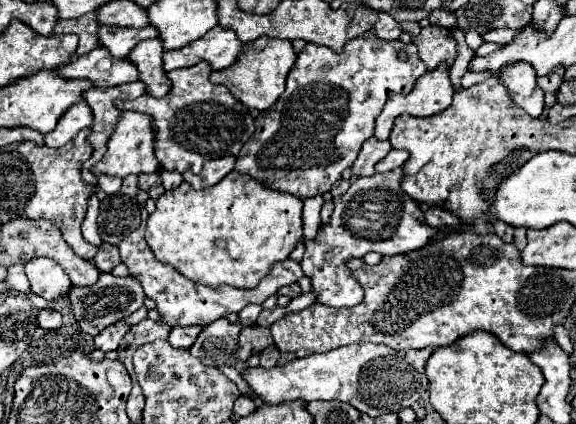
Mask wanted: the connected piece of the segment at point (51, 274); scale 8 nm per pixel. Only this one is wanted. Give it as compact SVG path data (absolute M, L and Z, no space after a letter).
M48 258L32 260L32 264L26 264L26 276L30 280L32 292L46 300L66 296L64 292L68 292L72 286L72 282L66 276L66 272L62 270L62 266Z

